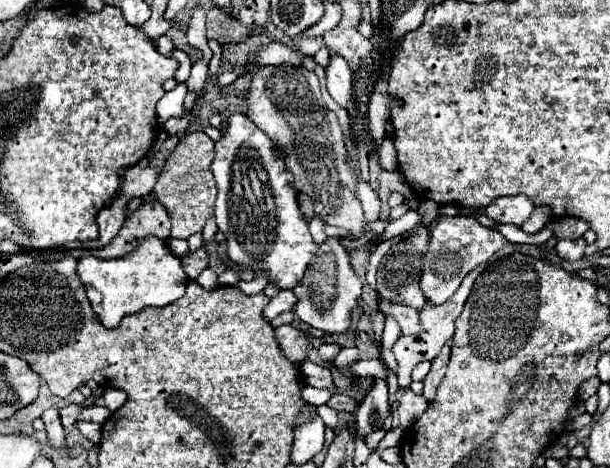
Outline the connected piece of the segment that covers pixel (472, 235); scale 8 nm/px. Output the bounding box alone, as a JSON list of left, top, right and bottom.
[421,215,513,305]

